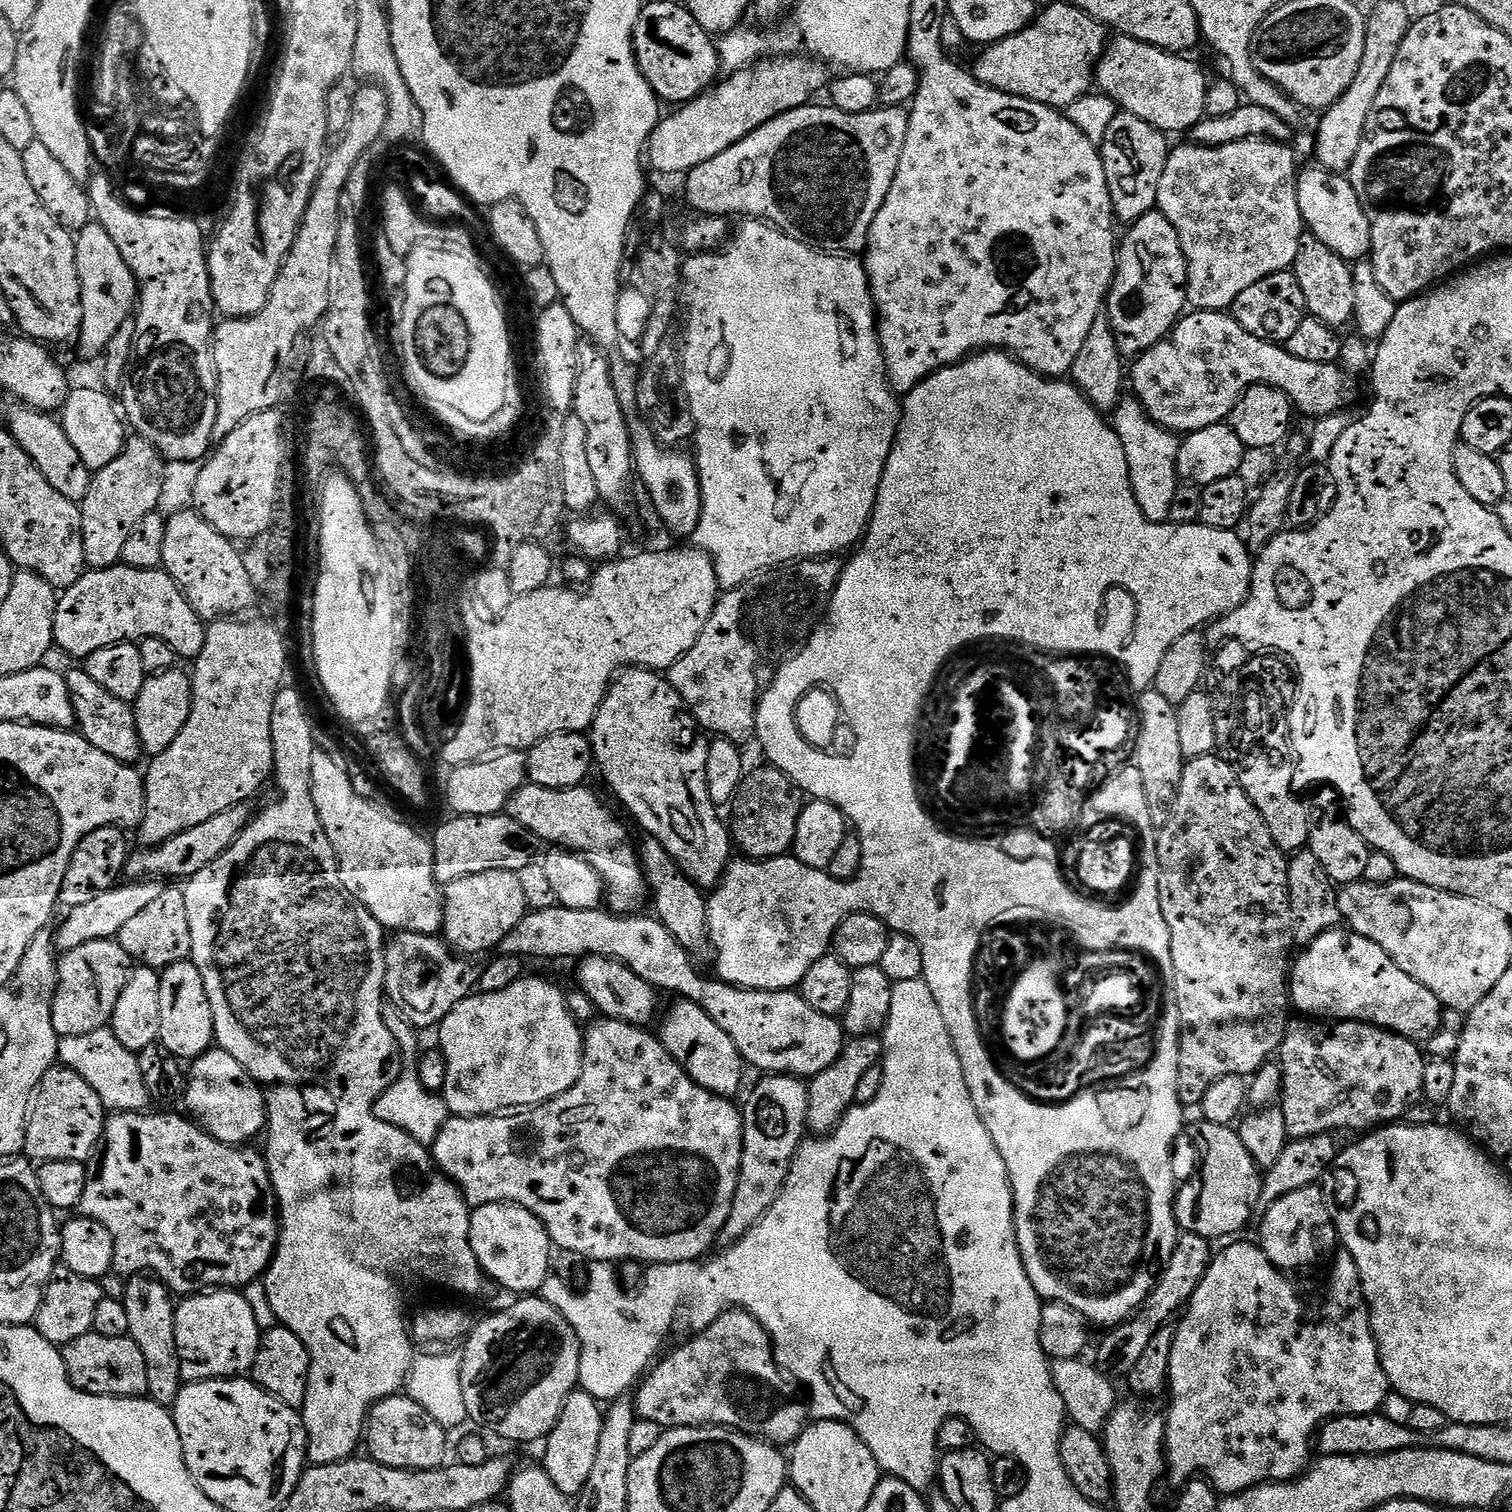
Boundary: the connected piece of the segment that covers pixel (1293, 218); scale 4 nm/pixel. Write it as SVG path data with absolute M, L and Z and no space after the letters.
M1243 140L1217 148L1201 148L1191 142L1185 142L1181 148L1173 147L1168 153L1166 170L1162 170L1162 182L1158 182L1158 198L1156 208L1166 218L1170 218L1170 226L1178 230L1178 238L1182 242L1182 254L1188 263L1188 304L1201 312L1218 312L1231 309L1233 302L1242 294L1242 290L1250 290L1254 282L1262 282L1270 274L1289 271L1295 265L1300 249L1300 240L1306 235L1306 225L1298 206L1298 167L1296 156L1288 149L1289 145L1275 140Z

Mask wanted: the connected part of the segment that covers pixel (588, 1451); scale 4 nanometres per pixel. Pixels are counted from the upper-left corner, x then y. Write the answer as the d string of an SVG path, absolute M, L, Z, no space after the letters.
M577 1390L566 1398L562 1406L562 1414L554 1426L554 1430L546 1437L544 1461L542 1467L548 1476L569 1498L579 1496L590 1478L590 1470L594 1470L594 1462L598 1458L598 1438L602 1438L604 1412L601 1401L587 1390Z

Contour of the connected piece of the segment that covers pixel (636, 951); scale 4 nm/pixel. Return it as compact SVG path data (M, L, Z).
M555 907L550 910L529 910L524 913L522 922L506 934L506 938L500 943L498 949L501 956L518 956L525 962L536 960L564 960L567 956L583 958L586 956L601 956L607 960L617 960L619 964L625 964L642 982L659 990L661 993L673 992L673 997L683 998L700 1004L726 1034L730 1034L734 1046L738 1046L738 1054L742 1054L745 1065L761 1068L764 1074L783 1074L785 1076L799 1076L811 1078L822 1074L842 1054L846 1043L846 1033L843 1023L837 1017L818 1014L810 1002L801 998L799 991L785 990L783 992L763 992L753 988L737 988L734 984L726 984L719 978L711 975L703 976L696 969L697 961L666 930L666 926L655 915L648 914L617 914L603 907L590 910L570 910L569 908Z

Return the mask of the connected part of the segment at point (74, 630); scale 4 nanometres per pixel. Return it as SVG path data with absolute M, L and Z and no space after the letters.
M117 566L115 568L98 568L95 570L85 571L83 576L78 578L78 582L74 582L74 586L63 589L59 593L56 602L56 613L54 614L54 634L52 635L55 647L61 648L68 656L77 656L83 658L94 654L94 650L102 650L102 646L114 646L115 644L126 644L129 642L139 642L146 638L162 638L162 642L166 642L172 649L176 651L177 657L188 659L188 662L195 661L198 654L202 654L202 646L206 642L206 624L201 620L199 614L192 608L192 602L184 597L184 591L176 585L174 578L170 578L170 574L163 570L138 570L137 568L125 568Z

